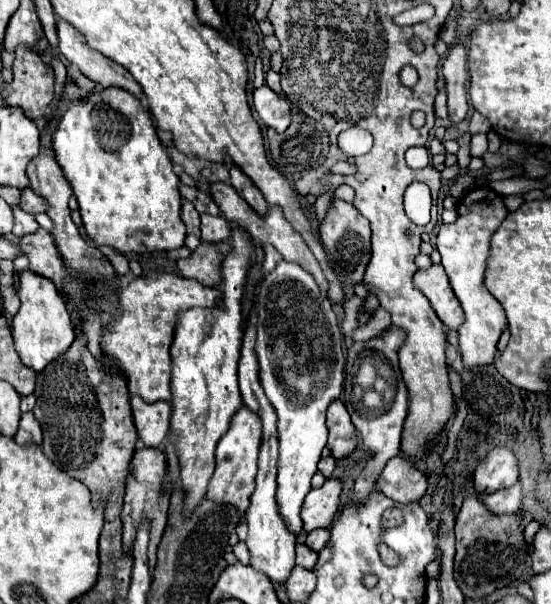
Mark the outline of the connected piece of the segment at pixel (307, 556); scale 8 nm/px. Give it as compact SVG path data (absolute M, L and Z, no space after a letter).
M297 544L297 564L299 564L299 566L303 566L303 568L307 568L307 570L313 570L317 558L319 558L317 552L313 552L313 550L307 548L305 544Z

